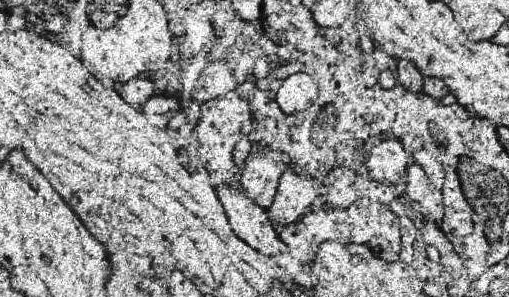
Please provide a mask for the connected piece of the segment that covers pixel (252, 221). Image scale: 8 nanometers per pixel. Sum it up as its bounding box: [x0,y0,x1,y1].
[216,184,284,256]

